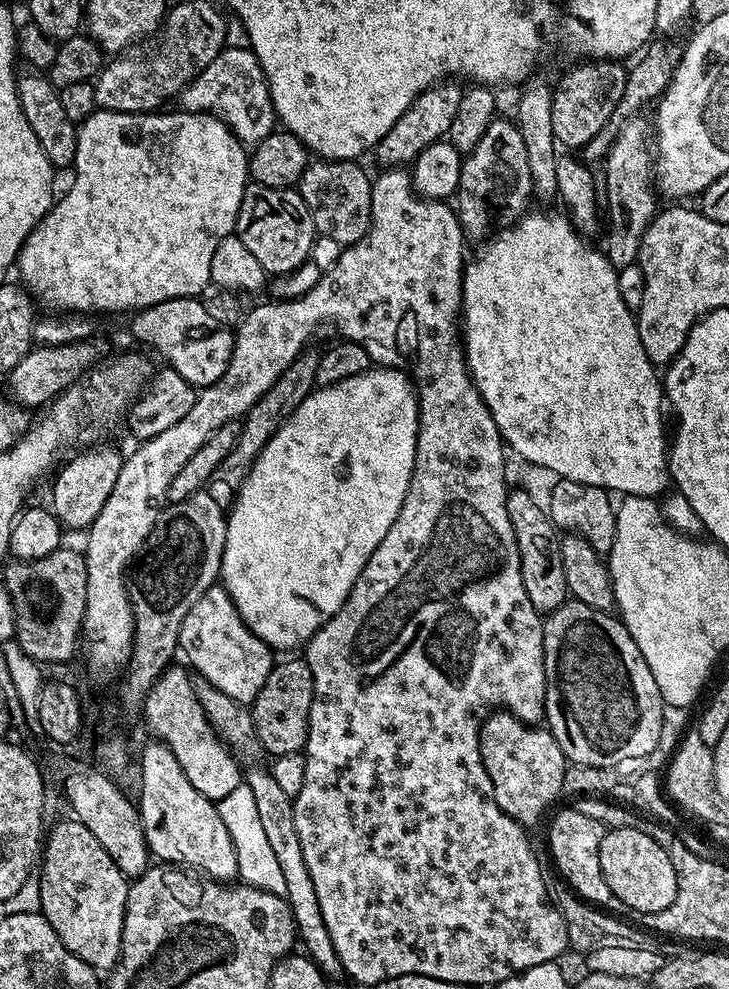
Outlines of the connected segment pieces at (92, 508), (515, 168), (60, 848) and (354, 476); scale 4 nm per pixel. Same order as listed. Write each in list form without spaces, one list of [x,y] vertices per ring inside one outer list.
[[[92,448],[89,452],[78,453],[64,469],[61,467],[55,473],[50,507],[65,529],[91,528],[98,514],[102,514],[102,506],[106,506],[106,498],[110,498],[110,490],[114,490],[114,482],[118,482],[124,462],[125,457],[122,452],[120,456],[116,448]]]
[[[492,120],[478,146],[464,156],[458,193],[458,215],[465,237],[487,237],[492,220],[497,220],[497,225],[507,226],[515,224],[529,211],[528,199],[533,199],[534,196],[530,158],[526,154],[526,142],[522,142],[519,124],[508,120]]]
[[[75,818],[60,820],[56,825],[49,827],[46,839],[42,844],[42,859],[38,864],[41,880],[41,913],[48,919],[50,926],[54,926],[54,932],[78,958],[82,958],[94,970],[111,970],[120,962],[120,939],[122,938],[122,926],[126,914],[126,902],[128,901],[128,885],[124,871],[110,858],[110,854],[86,830],[86,826]]]
[[[373,366],[367,372],[354,374],[354,378],[342,378],[342,382],[334,382],[325,388],[317,387],[300,403],[298,410],[294,410],[294,414],[290,414],[290,418],[280,425],[274,438],[266,442],[250,474],[238,485],[237,492],[240,493],[236,496],[236,505],[227,513],[228,533],[220,567],[222,587],[228,591],[228,597],[235,602],[242,622],[246,622],[248,629],[263,644],[273,650],[303,649],[312,639],[312,635],[346,602],[370,554],[378,550],[378,542],[386,538],[390,526],[394,526],[394,518],[398,518],[398,510],[402,510],[402,502],[406,498],[408,487],[412,485],[412,472],[416,469],[416,435],[419,429],[420,401],[408,373],[398,368]]]

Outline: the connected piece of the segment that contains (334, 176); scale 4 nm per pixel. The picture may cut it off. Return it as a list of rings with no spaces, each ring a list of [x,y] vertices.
[[[313,159],[302,174],[298,191],[317,233],[339,246],[356,244],[372,225],[372,180],[351,160]]]

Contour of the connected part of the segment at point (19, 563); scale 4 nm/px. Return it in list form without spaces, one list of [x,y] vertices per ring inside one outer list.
[[[61,546],[54,554],[46,554],[46,558],[38,558],[37,560],[16,560],[12,565],[5,570],[2,576],[2,583],[10,590],[10,598],[14,602],[14,614],[16,615],[16,635],[15,639],[23,648],[23,650],[35,659],[40,664],[46,662],[64,662],[70,659],[76,648],[77,642],[80,642],[82,636],[82,629],[84,626],[84,611],[86,610],[86,582],[88,575],[86,574],[86,562],[83,555],[79,551],[71,552],[68,546]]]

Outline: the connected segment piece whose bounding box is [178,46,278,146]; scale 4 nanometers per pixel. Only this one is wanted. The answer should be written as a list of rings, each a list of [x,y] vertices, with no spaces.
[[[225,46],[218,58],[214,58],[190,86],[180,91],[178,104],[185,112],[212,113],[240,139],[241,144],[255,146],[277,127],[276,111],[270,98],[268,79],[251,47],[232,47]]]

